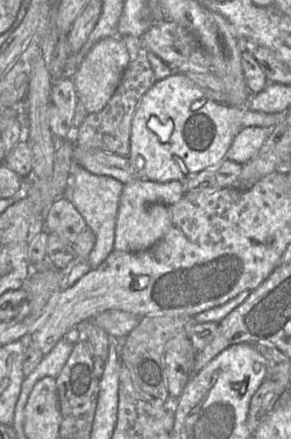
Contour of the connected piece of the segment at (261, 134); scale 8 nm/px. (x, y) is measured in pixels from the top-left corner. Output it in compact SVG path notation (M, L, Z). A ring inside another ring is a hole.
M249 126L243 128L233 139L226 159L244 164L252 159L270 136L272 128Z

